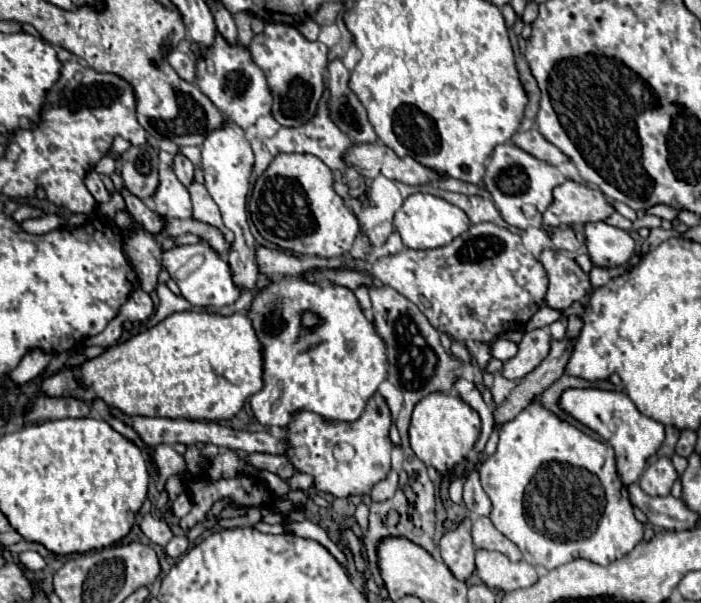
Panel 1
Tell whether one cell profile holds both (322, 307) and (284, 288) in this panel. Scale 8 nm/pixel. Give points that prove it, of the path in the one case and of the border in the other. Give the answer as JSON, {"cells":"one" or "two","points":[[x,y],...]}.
{"cells":"one","points":[[313,297]]}

